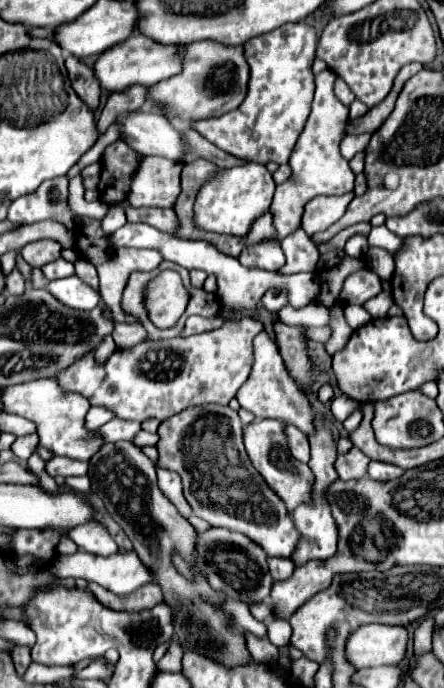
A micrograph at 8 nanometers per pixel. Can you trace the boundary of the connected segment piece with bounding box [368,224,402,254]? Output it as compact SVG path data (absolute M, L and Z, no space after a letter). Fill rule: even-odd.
M383 224L381 226L374 226L368 234L368 244L370 246L382 246L386 250L390 250L392 254L396 250L400 250L402 246L402 238L396 238L388 228Z

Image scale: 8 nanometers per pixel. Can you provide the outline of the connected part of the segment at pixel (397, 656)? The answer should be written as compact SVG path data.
M366 624L350 632L346 640L346 660L354 668L398 664L406 656L408 632L402 626Z

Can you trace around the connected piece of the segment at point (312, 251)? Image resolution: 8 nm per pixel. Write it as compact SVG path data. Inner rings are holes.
M298 228L296 234L282 240L282 248L286 254L286 264L278 270L278 274L296 274L296 272L312 272L318 264L318 248L316 244L306 236L302 228Z

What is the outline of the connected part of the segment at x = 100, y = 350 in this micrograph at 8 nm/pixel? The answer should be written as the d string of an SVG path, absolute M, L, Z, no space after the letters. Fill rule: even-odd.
M110 334L104 336L102 342L100 342L98 348L96 348L96 360L108 360L108 358L114 354L114 350L116 350L116 344L114 344L112 336L110 336Z

